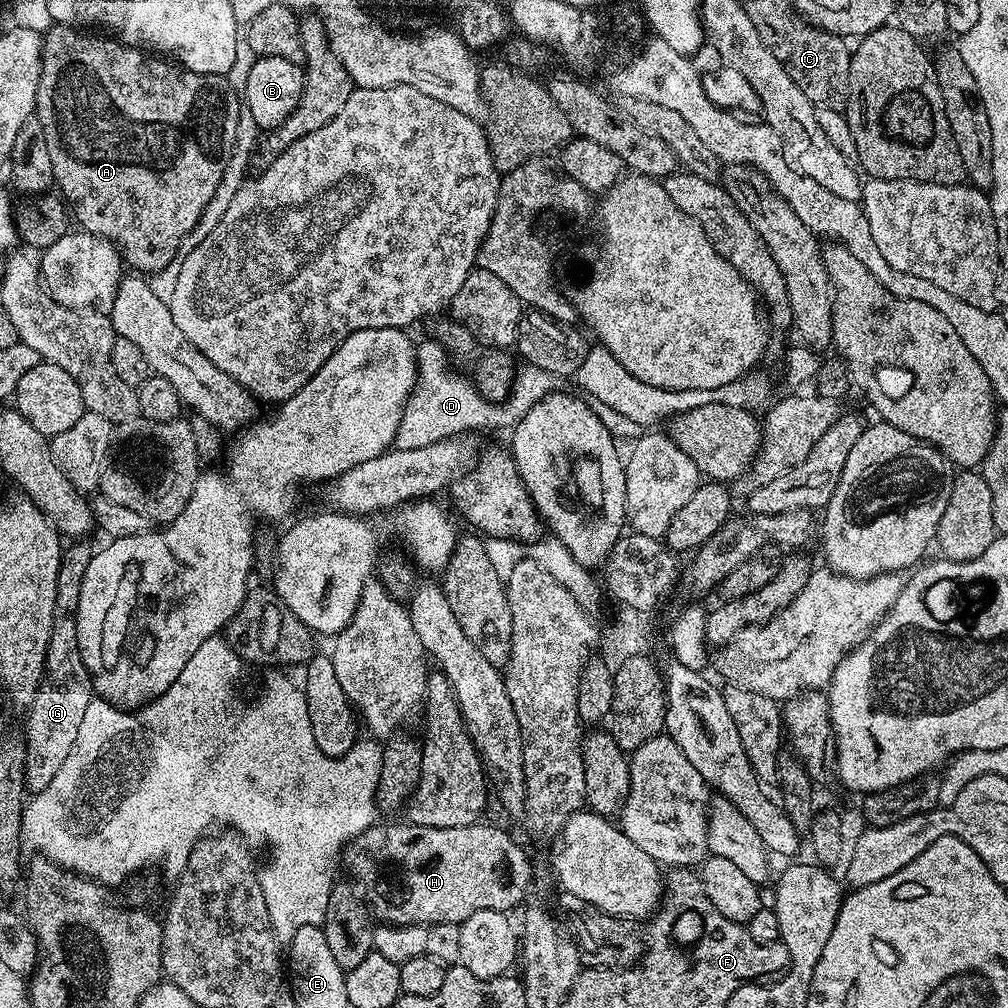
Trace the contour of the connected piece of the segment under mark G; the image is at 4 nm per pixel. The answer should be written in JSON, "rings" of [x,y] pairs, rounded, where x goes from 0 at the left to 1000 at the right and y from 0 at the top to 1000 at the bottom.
{"rings":[[[71,538],[63,545],[62,559],[58,565],[56,592],[54,593],[54,617],[50,629],[50,641],[44,659],[44,672],[36,686],[36,691],[26,704],[28,722],[32,725],[32,734],[28,738],[28,747],[24,757],[24,777],[29,787],[35,788],[46,784],[54,768],[63,759],[77,732],[77,723],[81,720],[81,711],[85,700],[93,692],[91,670],[81,657],[81,645],[77,641],[77,593],[81,589],[81,575],[85,562],[93,547],[87,538]]]}

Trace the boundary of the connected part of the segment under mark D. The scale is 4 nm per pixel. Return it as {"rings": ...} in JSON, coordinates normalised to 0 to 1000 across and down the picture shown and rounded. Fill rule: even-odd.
{"rings":[[[416,338],[413,344],[413,383],[400,407],[391,442],[411,446],[430,441],[442,434],[474,428],[478,425],[506,427],[518,417],[526,406],[551,388],[552,377],[544,368],[528,362],[519,362],[511,370],[508,386],[500,398],[486,398],[472,385],[471,380],[444,368],[443,345],[435,338]],[[474,426],[474,427],[472,427]]]}

